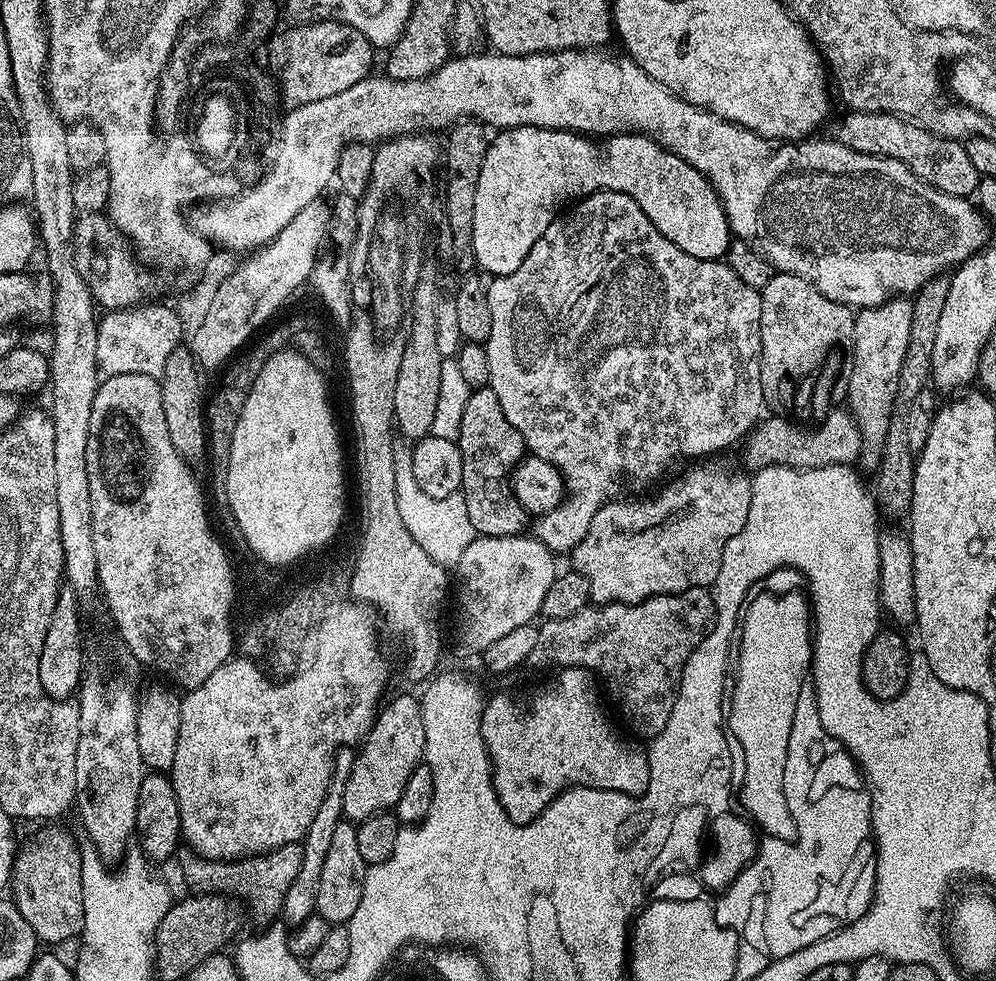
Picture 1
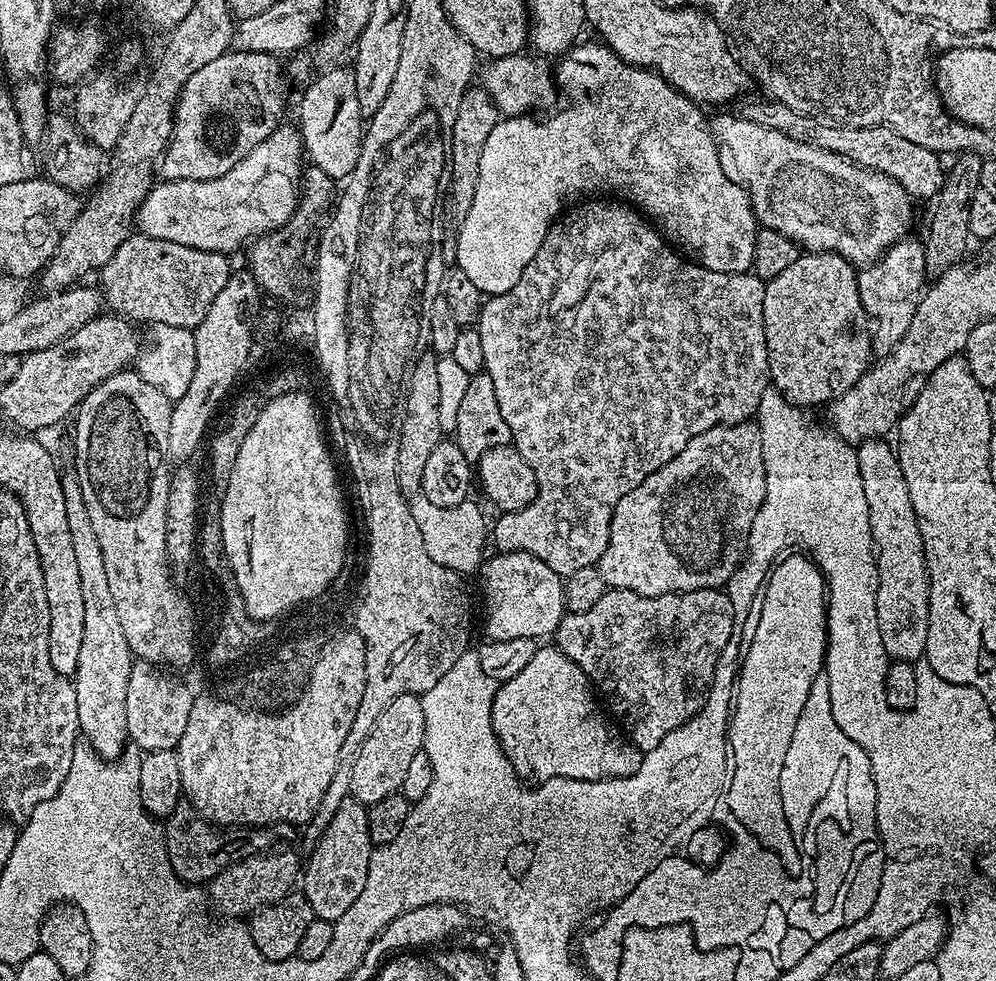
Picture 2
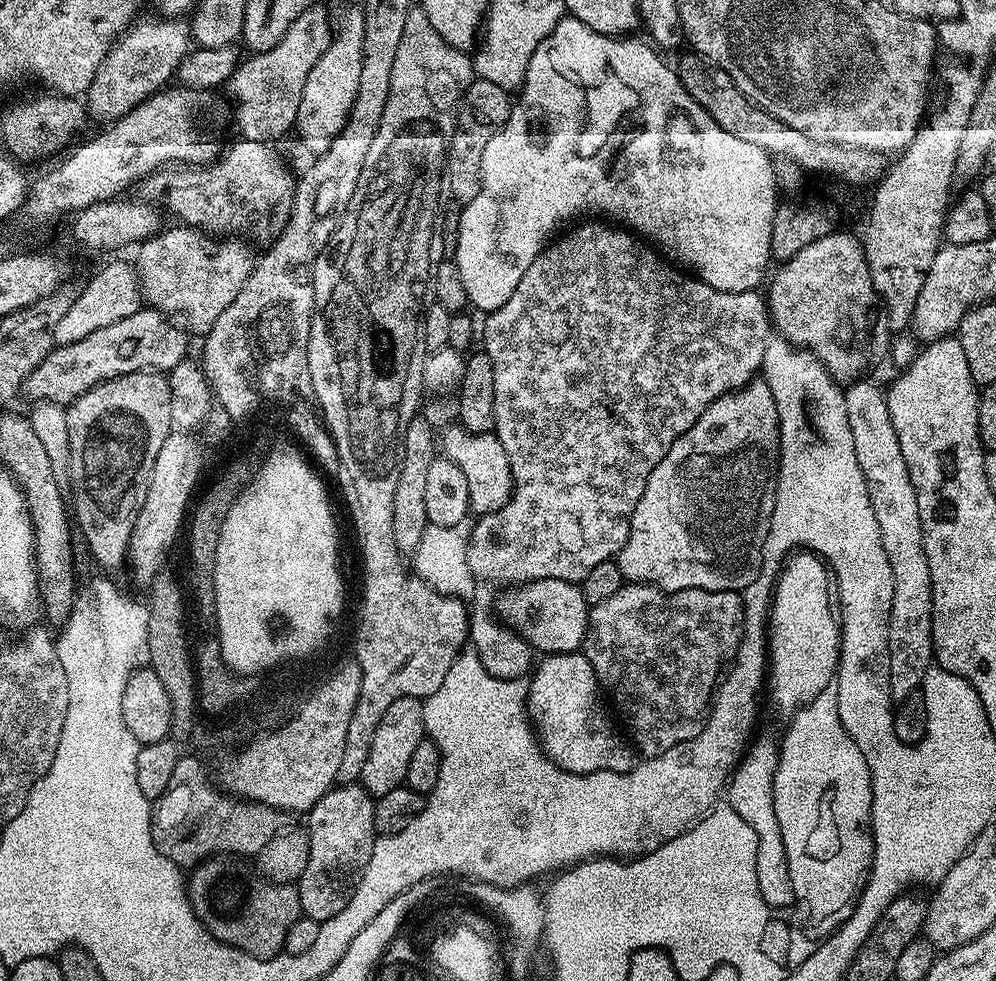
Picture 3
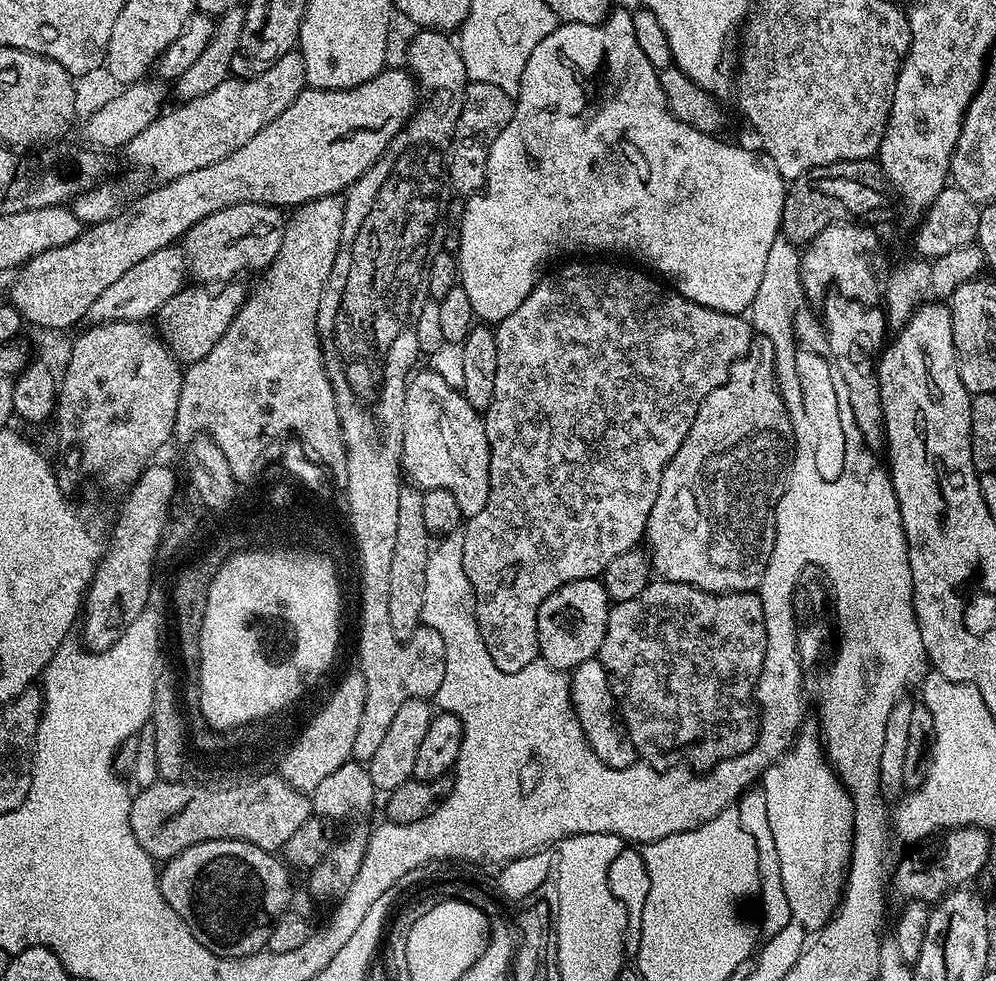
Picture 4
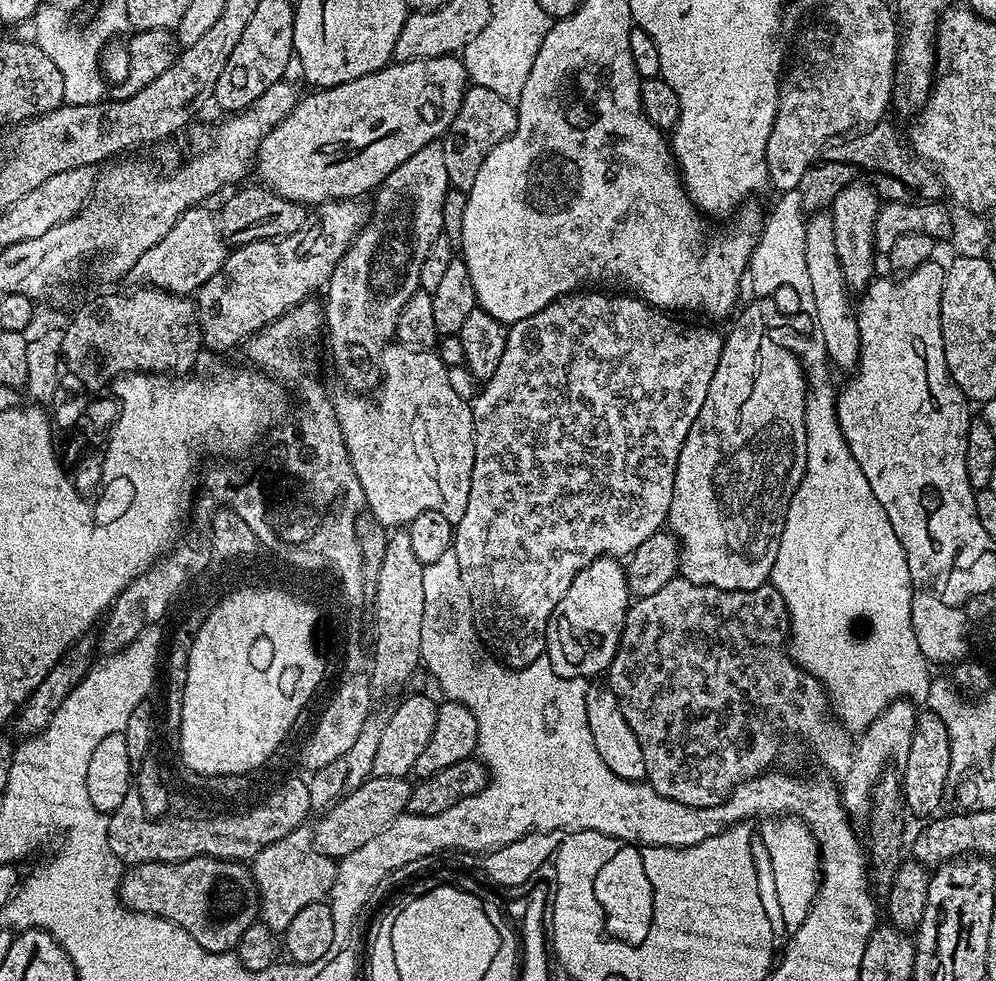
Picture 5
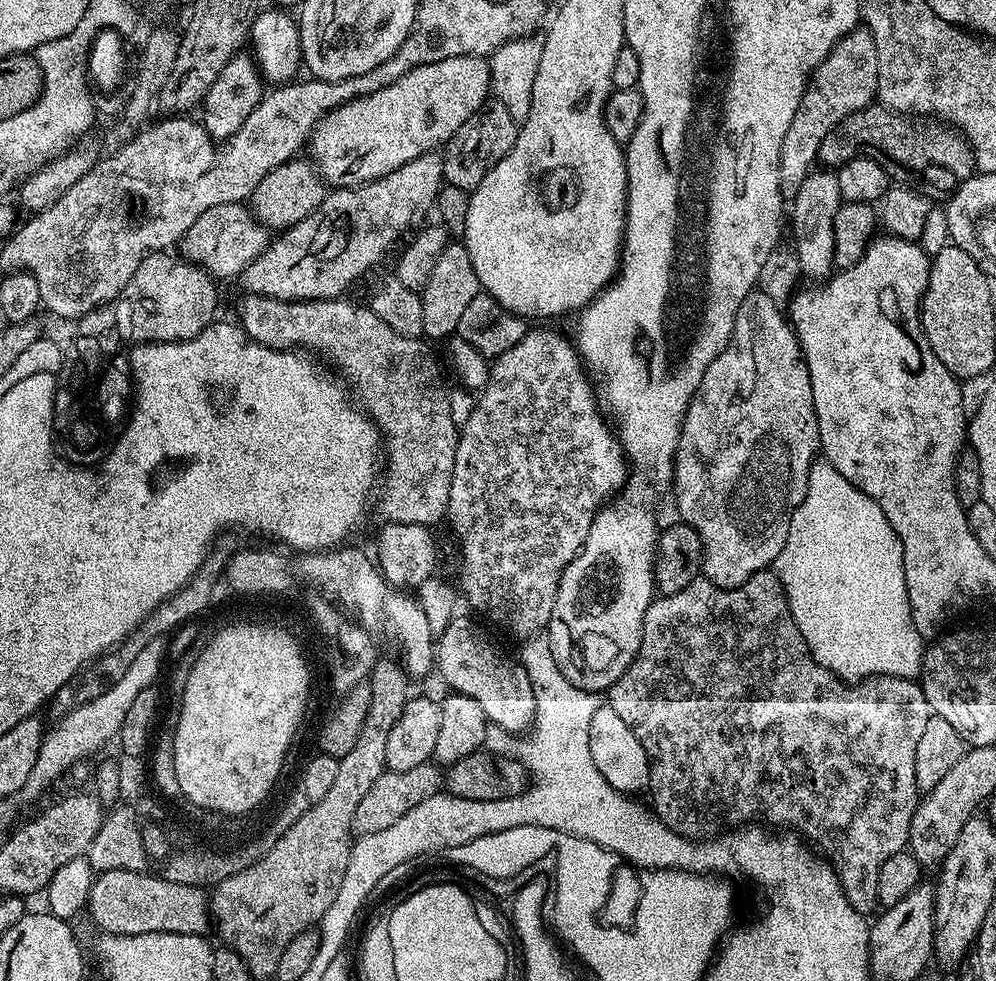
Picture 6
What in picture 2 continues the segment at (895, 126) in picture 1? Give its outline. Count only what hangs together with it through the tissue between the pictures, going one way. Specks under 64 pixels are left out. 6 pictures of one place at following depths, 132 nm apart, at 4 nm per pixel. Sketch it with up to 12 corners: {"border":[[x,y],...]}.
{"border":[[759,98],[738,109],[786,138],[881,172],[925,202],[941,153],[893,128],[851,128]]}

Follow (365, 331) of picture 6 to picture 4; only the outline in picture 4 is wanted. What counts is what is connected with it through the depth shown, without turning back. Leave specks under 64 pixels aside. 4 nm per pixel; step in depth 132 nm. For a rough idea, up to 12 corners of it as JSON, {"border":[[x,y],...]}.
{"border":[[423,370],[404,391],[400,463],[461,517],[490,494],[484,417]]}

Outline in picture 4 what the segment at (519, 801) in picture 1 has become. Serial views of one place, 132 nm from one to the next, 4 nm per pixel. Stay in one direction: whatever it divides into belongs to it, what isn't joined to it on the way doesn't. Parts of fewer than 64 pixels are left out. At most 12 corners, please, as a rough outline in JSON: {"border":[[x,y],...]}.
{"border":[[599,658],[571,669],[572,708],[594,754],[637,763]]}

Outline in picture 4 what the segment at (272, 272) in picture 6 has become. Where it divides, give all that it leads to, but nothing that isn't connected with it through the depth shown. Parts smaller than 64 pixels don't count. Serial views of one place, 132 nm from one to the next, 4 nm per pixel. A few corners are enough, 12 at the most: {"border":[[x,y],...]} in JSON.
{"border":[[240,282],[185,286],[156,313],[181,365],[197,364],[246,299]]}

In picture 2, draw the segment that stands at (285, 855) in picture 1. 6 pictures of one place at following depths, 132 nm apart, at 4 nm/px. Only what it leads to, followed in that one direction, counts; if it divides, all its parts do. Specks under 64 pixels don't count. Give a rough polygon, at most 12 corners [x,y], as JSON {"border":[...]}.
{"border":[[187,802],[163,821],[174,874],[203,885],[293,825],[213,826]]}

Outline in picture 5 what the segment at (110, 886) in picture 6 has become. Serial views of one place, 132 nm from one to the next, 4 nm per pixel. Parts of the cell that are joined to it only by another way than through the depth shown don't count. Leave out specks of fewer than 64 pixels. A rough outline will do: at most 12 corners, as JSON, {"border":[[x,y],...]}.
{"border":[[131,865],[122,900],[231,953],[258,920],[251,867]]}

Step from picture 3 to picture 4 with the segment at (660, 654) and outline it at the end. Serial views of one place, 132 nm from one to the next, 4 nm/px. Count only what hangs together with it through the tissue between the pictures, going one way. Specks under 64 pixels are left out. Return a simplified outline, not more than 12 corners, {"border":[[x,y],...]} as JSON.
{"border":[[656,578],[598,658],[637,757],[755,746],[759,595]]}

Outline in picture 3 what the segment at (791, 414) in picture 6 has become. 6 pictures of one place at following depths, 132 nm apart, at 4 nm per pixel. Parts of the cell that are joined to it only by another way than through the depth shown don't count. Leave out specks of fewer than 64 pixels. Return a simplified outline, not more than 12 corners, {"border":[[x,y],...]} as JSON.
{"border":[[766,381],[654,466],[618,557],[665,594],[743,593],[774,514]]}

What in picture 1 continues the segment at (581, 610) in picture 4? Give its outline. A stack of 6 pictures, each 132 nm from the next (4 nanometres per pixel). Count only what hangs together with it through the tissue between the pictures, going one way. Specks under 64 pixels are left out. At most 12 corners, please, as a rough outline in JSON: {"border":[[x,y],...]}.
{"border":[[532,534],[477,535],[454,569],[457,650],[540,616],[558,574]]}

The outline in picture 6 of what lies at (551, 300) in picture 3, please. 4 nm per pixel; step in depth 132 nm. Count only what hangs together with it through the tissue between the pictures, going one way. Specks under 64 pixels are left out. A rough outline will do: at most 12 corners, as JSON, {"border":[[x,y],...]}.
{"border":[[525,331],[459,429],[477,617],[543,633],[630,465],[573,341]]}

